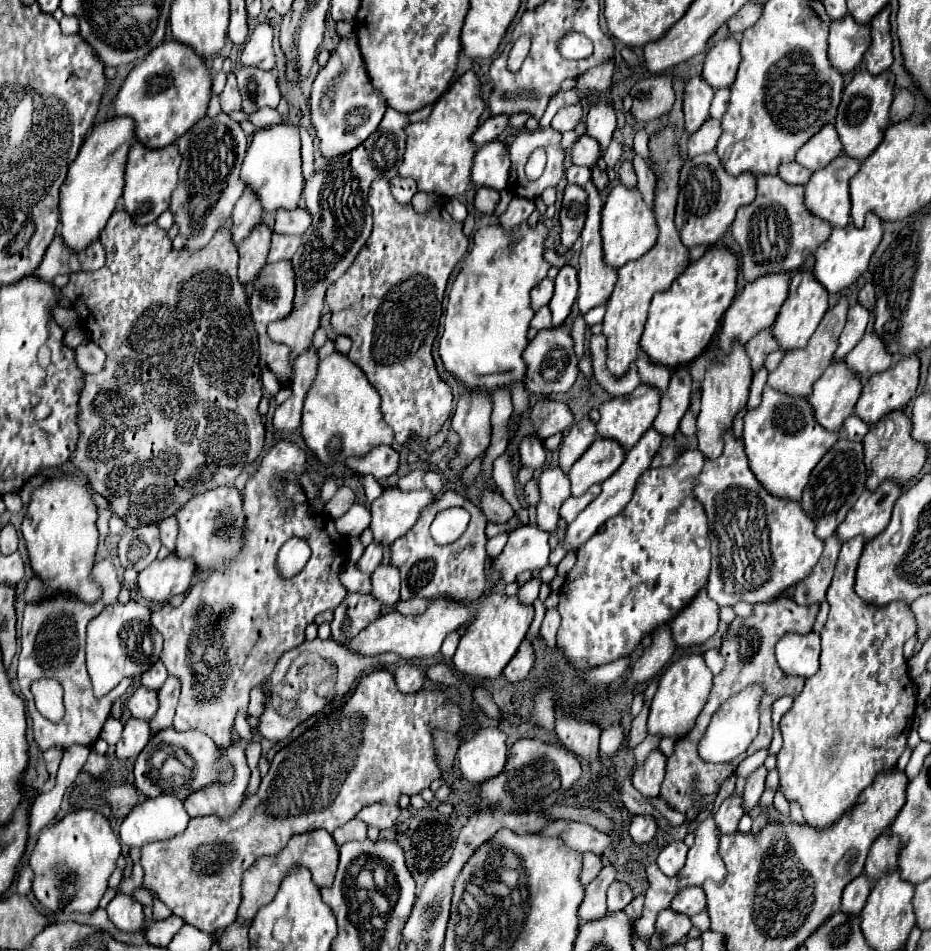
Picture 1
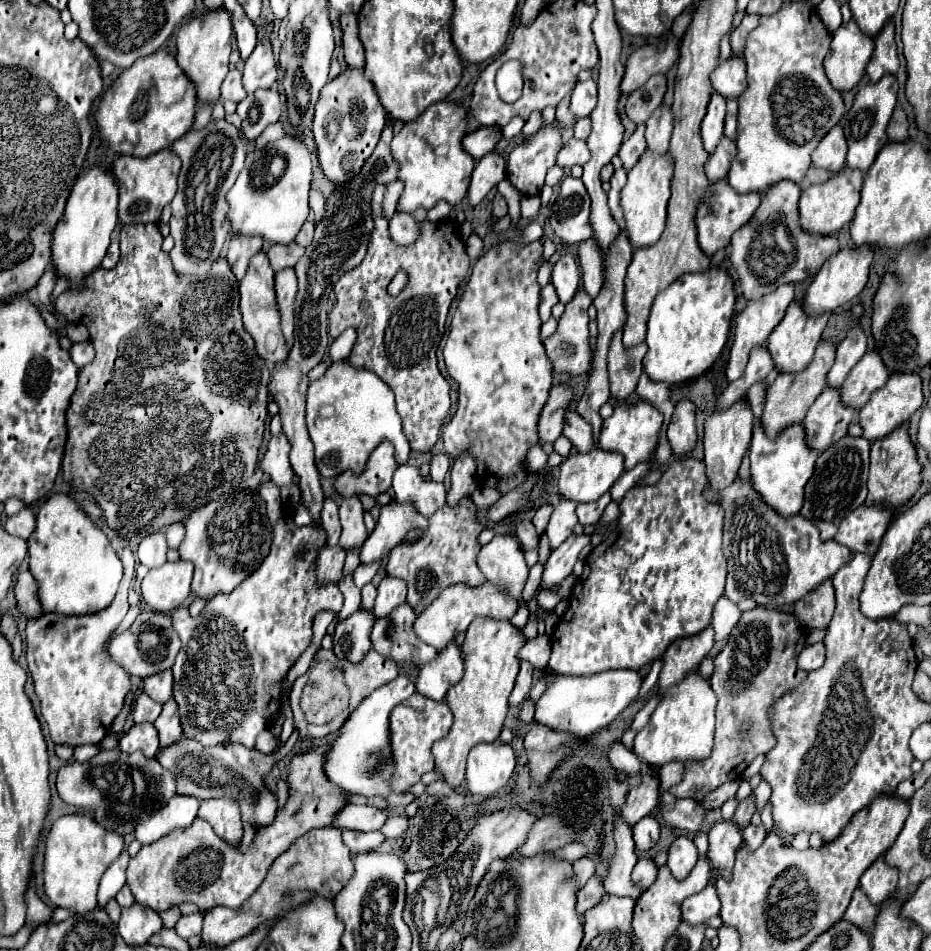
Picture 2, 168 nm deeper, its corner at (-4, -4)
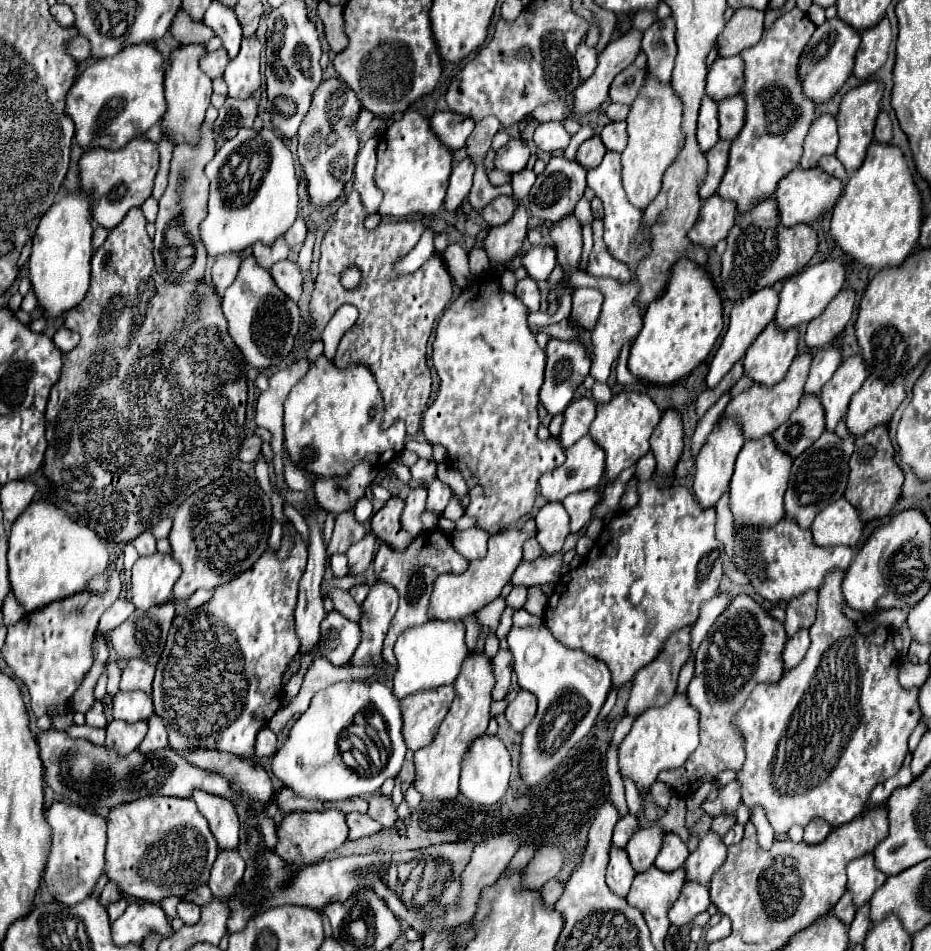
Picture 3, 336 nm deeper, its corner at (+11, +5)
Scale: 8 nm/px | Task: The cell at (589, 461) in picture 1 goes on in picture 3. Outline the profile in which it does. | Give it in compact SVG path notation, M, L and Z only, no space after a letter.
M583 436L571 448L565 450L565 462L561 468L547 472L539 478L541 496L549 502L561 502L573 492L597 488L603 478L605 452L591 436Z

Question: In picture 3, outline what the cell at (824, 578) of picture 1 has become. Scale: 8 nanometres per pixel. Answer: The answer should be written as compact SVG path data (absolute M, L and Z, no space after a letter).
M805 592L805 596L797 596L797 600L789 600L785 608L785 632L791 638L795 632L803 628L811 628L817 612L817 592Z

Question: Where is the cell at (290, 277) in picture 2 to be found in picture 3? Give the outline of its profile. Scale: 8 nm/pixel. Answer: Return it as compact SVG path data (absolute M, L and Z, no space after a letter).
M281 260L281 262L273 264L273 268L271 268L269 272L271 272L275 284L281 288L281 292L283 292L289 300L299 302L303 276L301 276L297 264L293 264L291 260Z

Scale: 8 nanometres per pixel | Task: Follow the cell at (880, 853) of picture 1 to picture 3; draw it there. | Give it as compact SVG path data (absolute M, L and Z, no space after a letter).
M871 854L855 858L847 864L847 890L851 890L855 906L867 904L885 880L887 876L875 868Z

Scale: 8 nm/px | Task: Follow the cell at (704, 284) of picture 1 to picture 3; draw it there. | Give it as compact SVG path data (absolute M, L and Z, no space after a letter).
M677 260L665 292L643 314L643 330L631 344L629 372L653 384L673 384L685 378L715 346L723 330L721 312L721 298L705 268L697 268L691 260Z

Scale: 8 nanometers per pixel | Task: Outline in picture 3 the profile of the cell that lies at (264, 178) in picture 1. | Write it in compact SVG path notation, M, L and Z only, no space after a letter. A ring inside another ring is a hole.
M269 128L261 130L241 130L233 140L227 140L215 154L215 158L207 164L205 174L211 182L211 192L209 192L209 214L201 222L201 240L211 256L225 254L225 252L241 252L247 246L253 246L257 240L263 244L271 244L277 236L285 234L287 228L295 222L297 218L297 178L295 178L295 166L293 166L293 156L285 142ZM245 148L267 148L269 150L269 168L261 178L259 188L253 192L251 200L243 206L235 206L229 198L223 196L221 188L221 170L227 164L229 156L235 150L245 150Z

